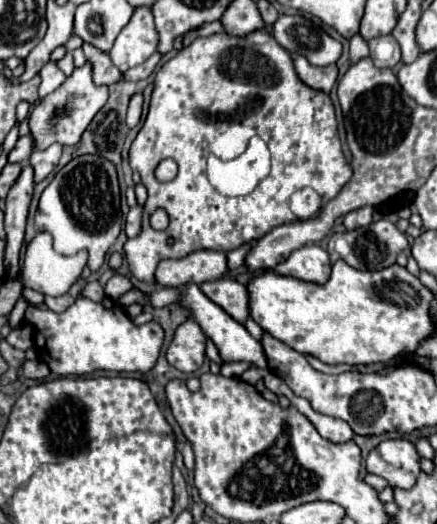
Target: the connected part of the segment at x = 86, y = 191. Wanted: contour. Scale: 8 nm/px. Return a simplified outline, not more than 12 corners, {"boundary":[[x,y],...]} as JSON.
{"boundary":[[73,158],[43,190],[37,232],[91,272],[121,232],[115,166]]}

